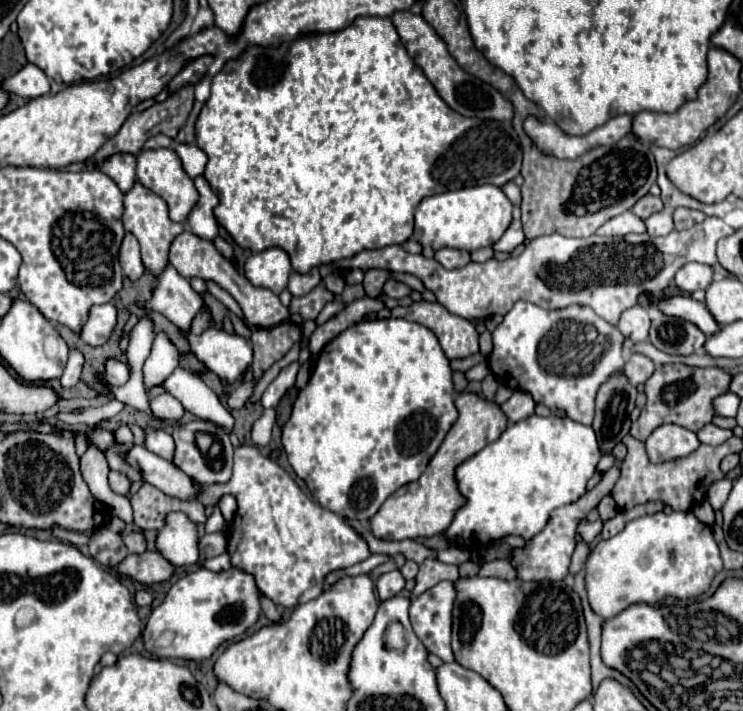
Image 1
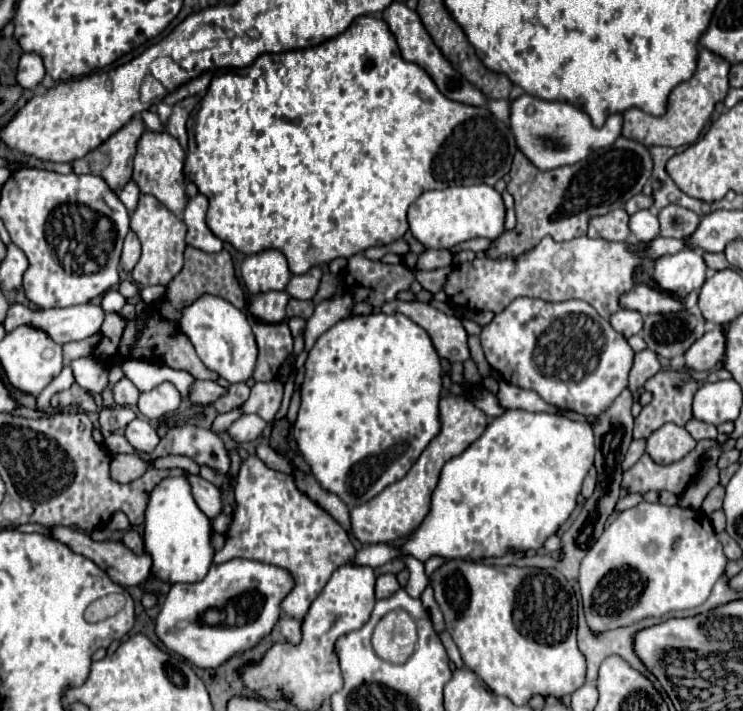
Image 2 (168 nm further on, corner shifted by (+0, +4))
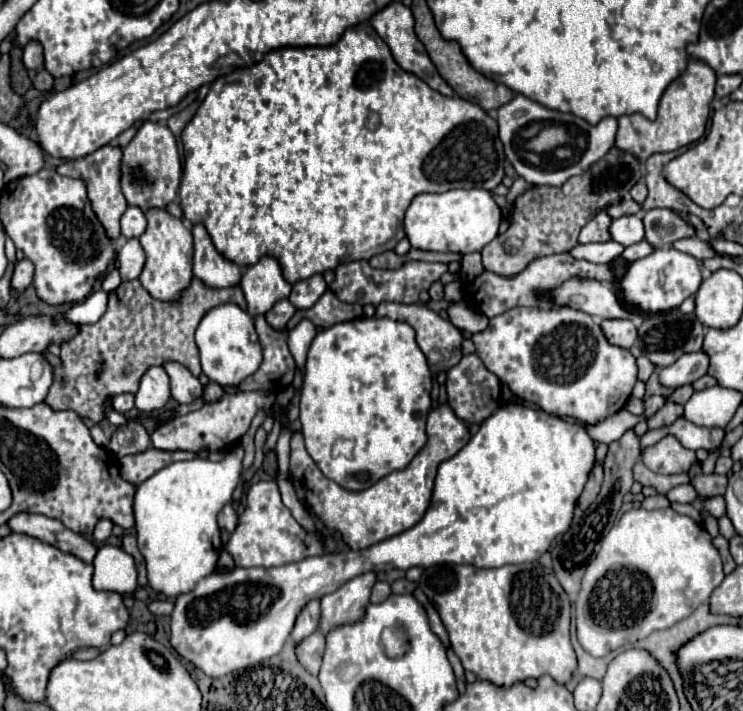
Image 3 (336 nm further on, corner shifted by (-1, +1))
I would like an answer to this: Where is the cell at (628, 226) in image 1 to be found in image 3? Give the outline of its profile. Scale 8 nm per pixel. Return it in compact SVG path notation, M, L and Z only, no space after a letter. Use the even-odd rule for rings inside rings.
M606 211L598 213L592 221L588 221L584 225L584 229L580 231L578 243L604 243L604 241L610 241L610 233L608 233L610 221L612 219L606 215Z

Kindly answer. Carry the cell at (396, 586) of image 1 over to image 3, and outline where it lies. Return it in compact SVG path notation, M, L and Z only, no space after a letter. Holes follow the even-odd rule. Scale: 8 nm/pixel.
M378 581L374 587L372 587L372 595L370 595L370 603L382 603L386 601L386 597L390 595L390 585L384 583L384 581Z

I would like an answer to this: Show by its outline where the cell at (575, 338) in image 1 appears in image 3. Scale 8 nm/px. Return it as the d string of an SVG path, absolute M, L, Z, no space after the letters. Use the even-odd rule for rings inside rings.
M514 307L494 319L480 333L472 335L476 355L482 359L486 369L500 377L510 391L526 403L538 405L542 411L556 417L572 417L584 425L596 425L602 419L618 413L636 383L636 359L630 351L618 349L606 341L600 325L586 313L562 309L538 309L538 307Z

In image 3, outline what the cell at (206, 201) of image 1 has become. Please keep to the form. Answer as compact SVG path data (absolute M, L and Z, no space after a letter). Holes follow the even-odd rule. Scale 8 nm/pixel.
M194 225L194 277L214 289L234 287L240 283L240 267L226 261L214 247L202 225Z

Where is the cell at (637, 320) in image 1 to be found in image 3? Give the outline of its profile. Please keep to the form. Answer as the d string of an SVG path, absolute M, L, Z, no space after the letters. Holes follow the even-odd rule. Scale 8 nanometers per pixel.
M606 319L600 323L604 337L622 349L630 349L636 341L636 325L630 319Z

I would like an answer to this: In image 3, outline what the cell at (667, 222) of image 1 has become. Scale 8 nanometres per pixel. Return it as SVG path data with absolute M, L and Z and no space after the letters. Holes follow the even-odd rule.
M626 215L618 217L610 223L610 237L612 241L628 247L644 239L644 223L636 215Z

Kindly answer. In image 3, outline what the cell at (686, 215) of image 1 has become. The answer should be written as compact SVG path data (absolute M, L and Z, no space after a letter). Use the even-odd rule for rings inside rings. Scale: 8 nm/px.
M650 209L642 221L652 247L670 247L676 239L694 235L694 229L670 209Z

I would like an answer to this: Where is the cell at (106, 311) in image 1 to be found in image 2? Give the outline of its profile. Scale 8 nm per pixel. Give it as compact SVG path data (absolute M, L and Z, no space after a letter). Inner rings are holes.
M19 302L11 304L9 310L7 310L7 318L3 322L5 330L11 332L13 328L21 326L21 324L31 324L35 328L41 328L45 330L55 342L59 344L67 344L67 342L73 342L73 340L83 340L87 336L93 336L95 332L99 332L101 328L101 322L105 320L105 312L99 304L93 304L93 302L87 302L87 304L77 304L77 306L69 306L69 308L51 308L51 310L31 310Z

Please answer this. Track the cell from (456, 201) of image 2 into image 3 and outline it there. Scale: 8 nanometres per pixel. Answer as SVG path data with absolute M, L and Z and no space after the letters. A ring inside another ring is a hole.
M452 189L446 193L420 193L404 217L404 231L414 249L444 253L474 253L498 235L500 207L486 189Z

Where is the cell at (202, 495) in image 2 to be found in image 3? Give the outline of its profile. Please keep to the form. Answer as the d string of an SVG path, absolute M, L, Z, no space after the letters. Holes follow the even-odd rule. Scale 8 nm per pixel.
M226 505L220 515L218 515L218 525L220 529L226 529L228 533L232 533L238 527L238 513L232 509L232 505Z

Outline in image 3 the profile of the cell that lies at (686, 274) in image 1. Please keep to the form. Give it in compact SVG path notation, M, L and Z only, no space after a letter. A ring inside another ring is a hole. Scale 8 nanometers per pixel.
M674 247L668 249L654 249L650 255L636 259L628 265L624 277L618 281L618 291L622 297L622 305L628 309L636 309L642 313L662 313L680 307L686 297L692 297L702 283L700 275L700 261L692 255L676 251Z

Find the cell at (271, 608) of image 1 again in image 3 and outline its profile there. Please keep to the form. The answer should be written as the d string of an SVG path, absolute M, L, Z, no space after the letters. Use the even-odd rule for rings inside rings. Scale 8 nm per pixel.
M320 631L312 633L310 637L306 637L300 645L296 645L296 655L300 659L300 663L312 673L318 675L320 671L320 663L322 663L322 653L324 653L324 635Z

